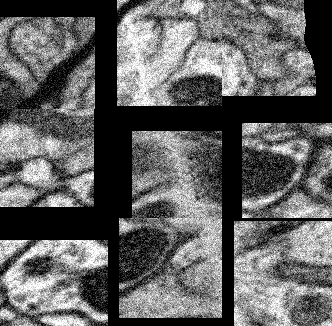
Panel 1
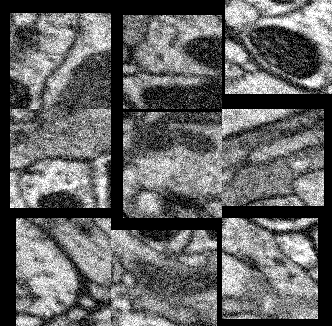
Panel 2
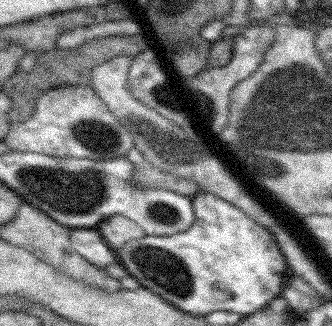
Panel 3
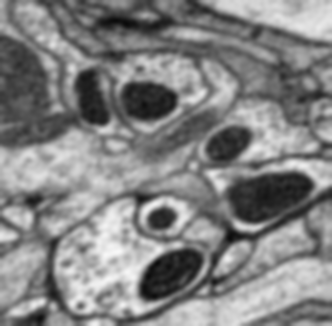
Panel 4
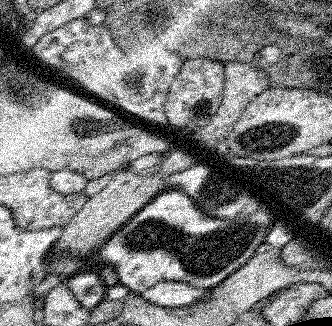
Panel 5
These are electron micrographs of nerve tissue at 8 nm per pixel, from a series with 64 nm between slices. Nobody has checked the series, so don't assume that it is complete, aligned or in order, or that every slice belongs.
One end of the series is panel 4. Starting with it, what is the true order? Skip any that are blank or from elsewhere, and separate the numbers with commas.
4, 3, 2, 1, 5

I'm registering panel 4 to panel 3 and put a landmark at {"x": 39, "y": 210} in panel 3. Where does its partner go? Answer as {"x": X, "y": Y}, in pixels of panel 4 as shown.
{"x": 287, "y": 215}

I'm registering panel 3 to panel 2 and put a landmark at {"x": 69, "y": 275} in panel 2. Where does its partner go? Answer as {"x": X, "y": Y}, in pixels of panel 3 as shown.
{"x": 277, "y": 269}

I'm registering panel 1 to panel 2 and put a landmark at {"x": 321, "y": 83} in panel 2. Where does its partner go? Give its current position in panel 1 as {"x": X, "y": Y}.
{"x": 90, "y": 317}

